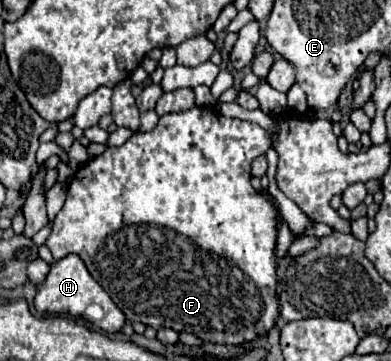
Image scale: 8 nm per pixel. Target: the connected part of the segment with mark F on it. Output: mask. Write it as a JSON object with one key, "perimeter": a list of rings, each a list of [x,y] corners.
{"perimeter":[[[192,106],[182,112],[164,114],[158,126],[152,132],[134,132],[124,146],[106,148],[104,154],[92,158],[86,166],[82,166],[74,180],[68,186],[68,196],[64,208],[56,214],[52,234],[46,240],[54,260],[60,260],[68,254],[78,254],[92,278],[108,292],[112,302],[124,312],[126,320],[142,322],[152,328],[168,328],[176,332],[192,332],[200,340],[210,340],[218,344],[246,344],[254,338],[266,334],[276,318],[278,318],[278,296],[276,296],[276,226],[280,220],[276,202],[266,192],[256,192],[250,184],[250,164],[254,158],[266,154],[270,148],[270,138],[264,128],[254,122],[244,122],[236,118],[224,118],[220,112],[212,108]]]}

